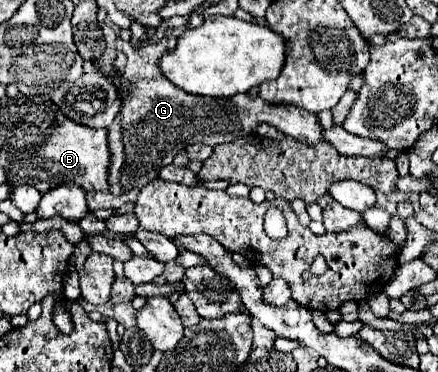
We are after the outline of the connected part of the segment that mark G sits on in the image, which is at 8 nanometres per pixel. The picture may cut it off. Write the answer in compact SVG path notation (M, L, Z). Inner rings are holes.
M108 25L102 27L106 35L106 53L96 61L104 75L108 75L116 87L122 91L124 103L122 103L122 129L124 129L124 147L126 147L126 165L122 169L120 181L126 189L132 187L144 187L146 183L154 181L158 177L158 171L172 163L174 155L182 151L190 143L206 143L206 145L220 145L230 143L244 133L254 133L254 127L258 123L270 123L276 129L280 129L284 135L294 137L300 143L316 145L324 141L324 131L320 127L318 115L312 115L306 109L292 107L292 105L268 105L260 97L252 99L246 93L238 93L232 99L222 97L204 97L204 95L188 95L186 91L180 91L174 83L168 83L164 77L154 79L134 79L130 87L120 77L110 75L112 59L116 57L114 43L116 43L116 31Z

